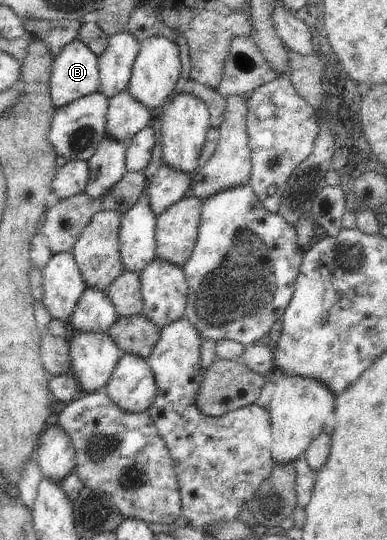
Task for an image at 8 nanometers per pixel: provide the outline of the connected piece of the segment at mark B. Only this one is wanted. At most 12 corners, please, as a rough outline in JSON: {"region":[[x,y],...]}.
{"region":[[80,40],[53,59],[56,110],[98,89],[98,56]]}

